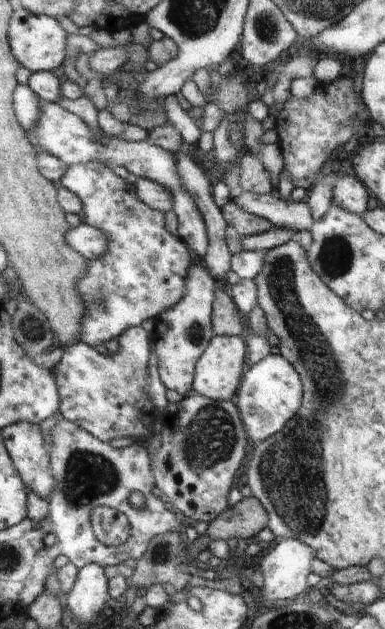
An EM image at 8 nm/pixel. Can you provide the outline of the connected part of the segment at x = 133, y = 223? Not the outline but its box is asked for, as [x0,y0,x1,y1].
[60,162,190,349]

